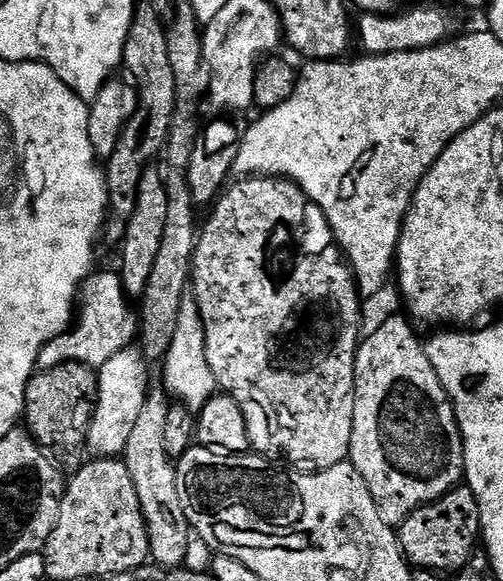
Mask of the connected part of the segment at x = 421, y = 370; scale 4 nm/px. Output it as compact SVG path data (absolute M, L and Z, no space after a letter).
M400 313L391 314L387 320L383 320L383 325L378 330L372 331L368 335L369 339L365 343L358 345L353 359L353 371L355 372L355 420L353 421L353 431L351 432L351 448L349 449L348 461L363 476L383 520L391 527L400 527L402 522L411 516L421 506L426 506L428 502L439 500L444 494L449 493L462 481L465 472L465 445L461 442L461 429L457 423L457 414L453 410L453 402L447 396L431 360L427 356L422 339L417 339L415 331L409 327L410 319L401 318Z

